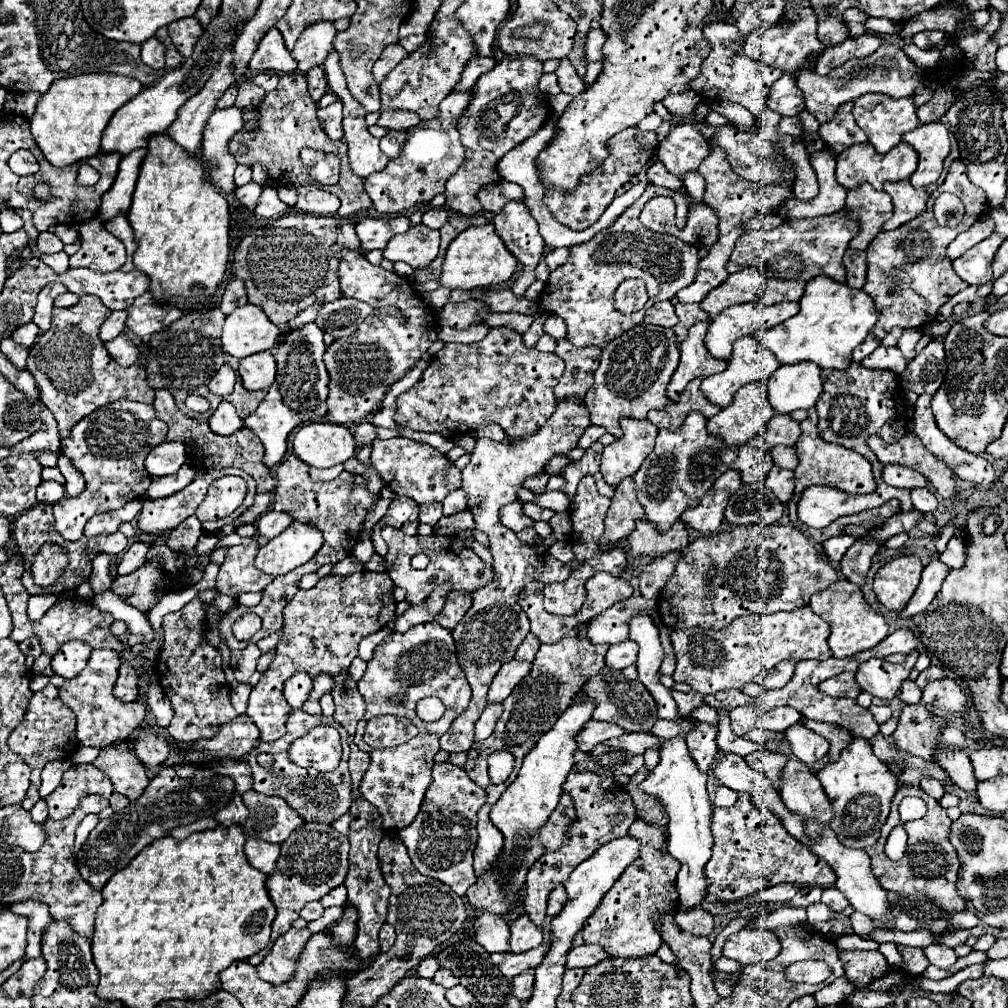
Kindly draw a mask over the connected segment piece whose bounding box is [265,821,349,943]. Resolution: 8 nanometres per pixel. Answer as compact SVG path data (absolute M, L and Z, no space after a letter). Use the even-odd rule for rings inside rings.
M319 821L303 823L303 827L295 831L295 835L289 835L289 839L283 841L277 867L265 879L269 897L273 899L273 905L277 909L277 917L273 921L271 943L279 935L291 929L293 921L299 917L299 911L305 907L305 903L319 901L333 887L345 881L347 867L349 867L347 853L349 853L349 839L341 835L339 831L335 831L331 823L319 823Z

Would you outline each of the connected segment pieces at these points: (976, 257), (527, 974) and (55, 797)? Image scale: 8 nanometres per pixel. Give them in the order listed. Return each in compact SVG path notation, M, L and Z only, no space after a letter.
M989 235L975 247L971 247L963 257L953 261L955 273L967 283L967 285L983 285L991 281L991 261L1003 243L1001 235Z
M523 971L519 973L515 979L515 997L519 1001L527 1001L531 997L531 991L533 991L533 971Z
M73 765L65 771L61 785L45 799L49 805L49 819L69 817L77 809L83 793L99 793L107 797L113 811L121 811L129 805L129 799L119 795L111 787L111 779L107 779L107 775L103 775L95 765Z

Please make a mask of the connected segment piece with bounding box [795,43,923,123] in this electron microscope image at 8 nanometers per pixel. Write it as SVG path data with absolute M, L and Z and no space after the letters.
M883 43L873 55L865 59L851 59L843 67L833 69L827 77L817 75L815 71L797 71L797 87L805 97L805 107L817 117L817 121L829 121L837 107L845 101L859 99L865 93L885 93L893 99L913 95L913 91L923 83L923 71L901 51L897 43Z

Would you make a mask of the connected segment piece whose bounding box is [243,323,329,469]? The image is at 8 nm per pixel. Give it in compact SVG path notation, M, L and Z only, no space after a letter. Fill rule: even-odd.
M309 323L303 329L285 335L281 343L277 343L271 349L277 361L275 383L271 385L263 405L243 421L245 427L249 427L263 441L265 445L263 465L269 469L283 461L287 451L287 437L297 425L327 415L329 373L323 363L325 349L327 347L323 343L323 331L315 323Z

